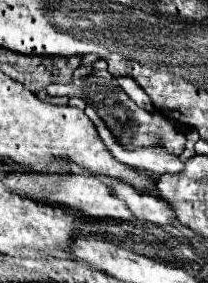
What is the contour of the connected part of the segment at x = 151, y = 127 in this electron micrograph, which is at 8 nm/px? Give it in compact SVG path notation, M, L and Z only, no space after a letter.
M100 70L100 72L92 72L90 76L82 78L82 80L72 80L66 86L74 84L74 94L78 98L82 98L90 108L94 108L98 112L100 118L104 118L106 126L112 130L112 134L126 146L126 148L144 148L144 146L152 146L152 144L160 144L154 138L156 132L156 124L158 124L158 116L156 112L150 114L142 108L138 108L126 94L122 88L112 84L112 76L108 70Z

